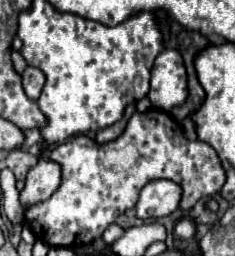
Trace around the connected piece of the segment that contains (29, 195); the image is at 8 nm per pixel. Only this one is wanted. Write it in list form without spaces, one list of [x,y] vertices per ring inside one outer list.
[[[40,158],[36,166],[28,170],[26,186],[20,192],[22,206],[30,206],[42,202],[54,194],[54,190],[62,182],[62,166],[50,158]]]

